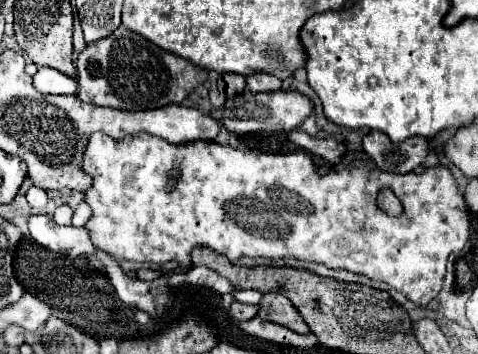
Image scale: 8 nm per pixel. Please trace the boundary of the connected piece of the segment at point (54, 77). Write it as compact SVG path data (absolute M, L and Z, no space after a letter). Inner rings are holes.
M39 67L39 71L33 77L33 85L43 95L75 95L77 93L77 81L61 71Z

